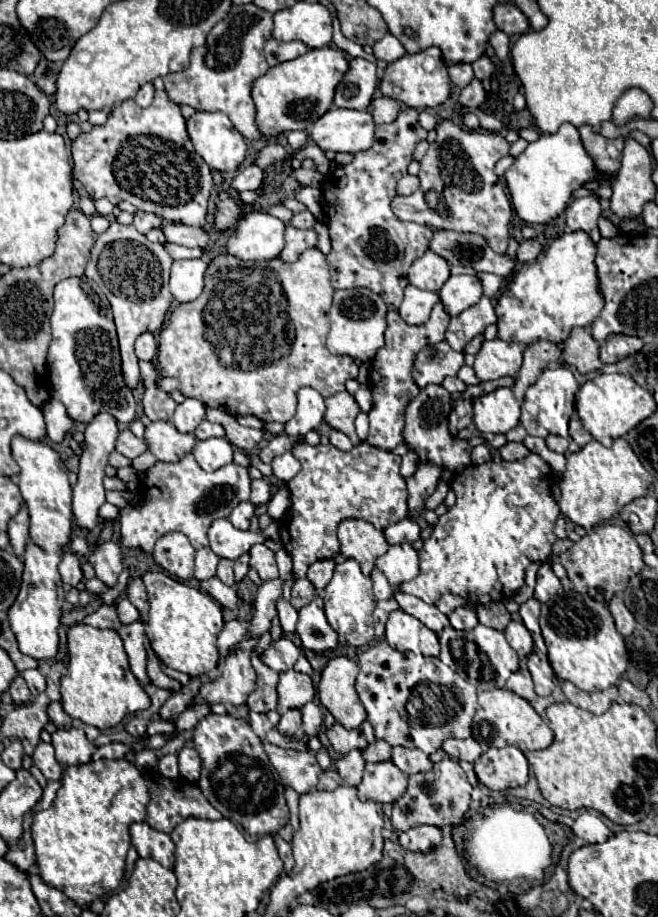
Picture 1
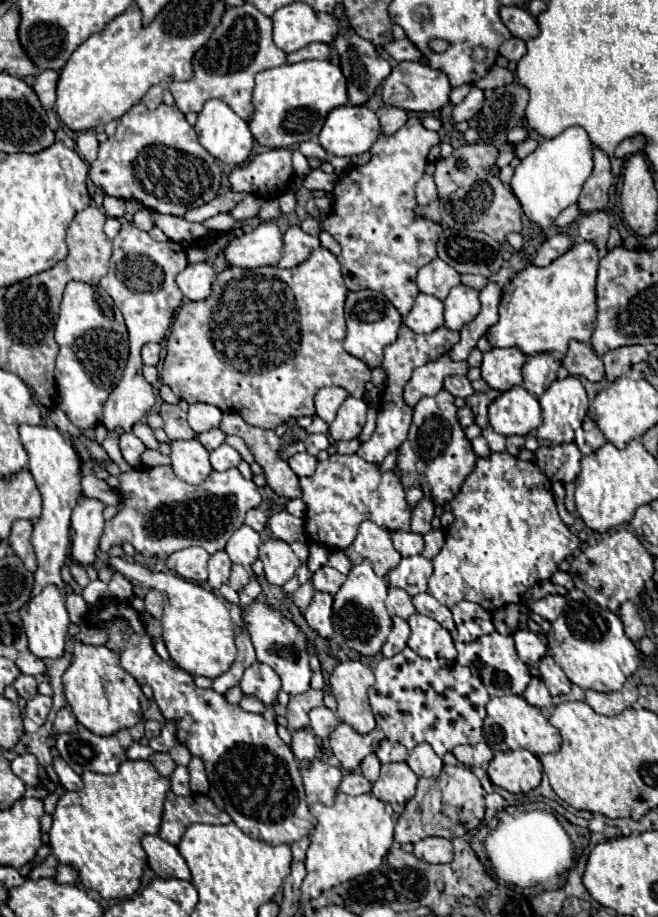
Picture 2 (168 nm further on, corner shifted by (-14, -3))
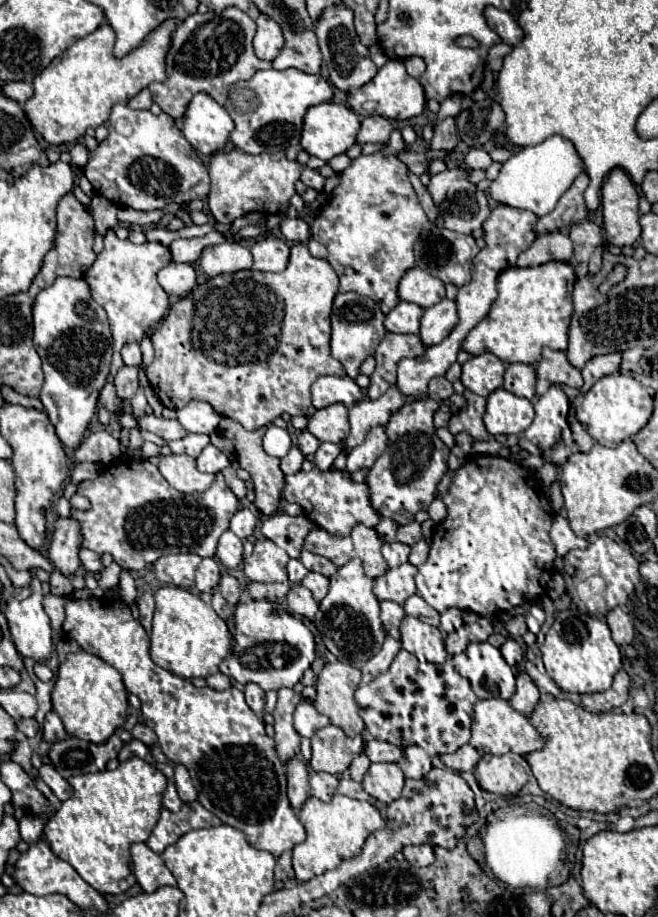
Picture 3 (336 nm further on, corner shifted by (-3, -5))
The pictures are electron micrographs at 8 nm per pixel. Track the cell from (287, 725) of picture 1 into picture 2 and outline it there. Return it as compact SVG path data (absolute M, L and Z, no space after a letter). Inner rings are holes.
M310 727L292 731L292 745L290 747L292 747L292 753L302 761L300 767L306 767L308 761L318 757L318 751L320 751L318 739L316 739L316 735L312 735Z

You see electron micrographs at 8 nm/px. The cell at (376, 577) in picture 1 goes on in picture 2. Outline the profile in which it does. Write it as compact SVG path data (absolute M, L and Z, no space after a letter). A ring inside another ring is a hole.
M388 587L388 597L386 597L386 607L390 615L398 615L402 619L408 619L412 613L416 613L410 595L404 589L394 589Z

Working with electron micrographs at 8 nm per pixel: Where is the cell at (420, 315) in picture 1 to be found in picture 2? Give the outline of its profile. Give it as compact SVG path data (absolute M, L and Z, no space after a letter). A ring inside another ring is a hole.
M420 293L404 323L416 333L432 333L444 323L444 303L434 295Z

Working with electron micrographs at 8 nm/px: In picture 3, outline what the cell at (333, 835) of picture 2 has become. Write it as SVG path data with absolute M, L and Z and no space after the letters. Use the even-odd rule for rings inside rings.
M335 795L329 803L309 797L299 813L299 821L307 831L307 839L293 849L293 869L299 881L309 881L329 869L335 869L341 861L359 855L365 839L373 831L385 827L377 807L373 807L369 801L349 799L345 795Z

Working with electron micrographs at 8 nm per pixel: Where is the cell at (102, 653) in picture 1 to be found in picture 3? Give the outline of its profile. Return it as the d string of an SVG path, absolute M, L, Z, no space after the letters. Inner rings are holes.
M87 651L69 653L67 659L59 665L51 701L53 711L61 717L69 735L97 745L107 741L115 733L115 729L123 727L129 707L121 673Z

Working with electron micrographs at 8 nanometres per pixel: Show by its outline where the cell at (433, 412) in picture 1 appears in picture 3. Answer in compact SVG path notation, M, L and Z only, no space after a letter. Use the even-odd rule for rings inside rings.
M429 397L425 401L407 401L385 425L389 445L365 477L371 505L381 513L381 517L389 517L397 525L407 525L413 521L417 511L429 507L435 499L439 479L447 473L449 447L445 447L433 427L433 413L437 409L437 401Z

